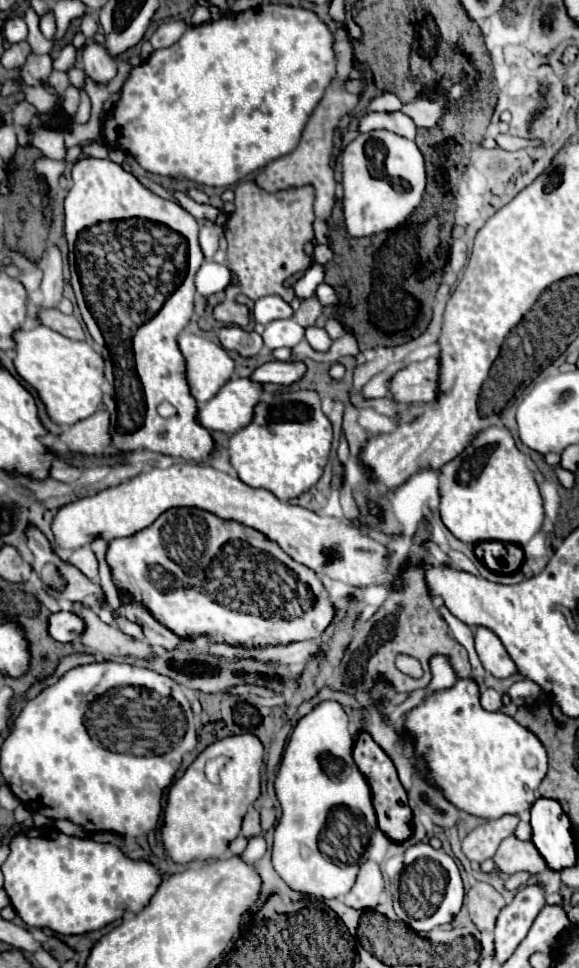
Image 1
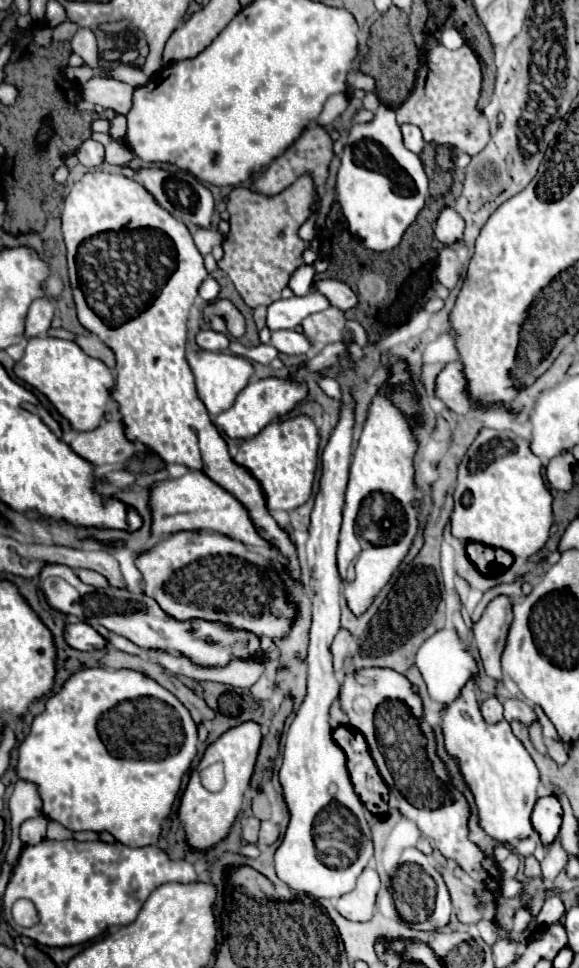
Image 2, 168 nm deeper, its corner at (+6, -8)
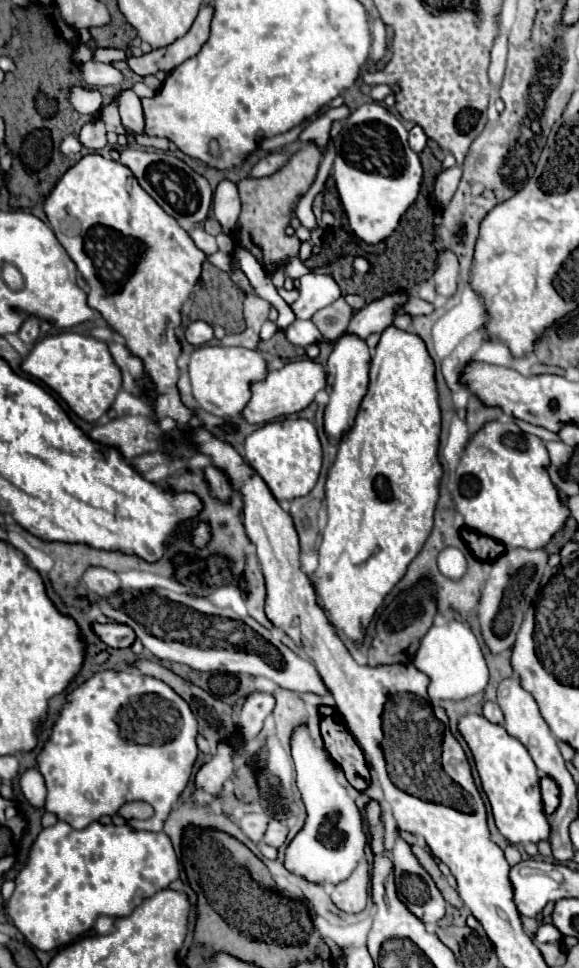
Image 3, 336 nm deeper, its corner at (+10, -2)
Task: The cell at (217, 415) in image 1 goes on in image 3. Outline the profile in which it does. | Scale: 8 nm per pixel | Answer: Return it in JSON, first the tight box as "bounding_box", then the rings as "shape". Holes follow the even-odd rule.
{"bounding_box":[242,360,326,424],"shape":[[[298,360],[288,362],[280,370],[270,370],[264,378],[264,382],[252,382],[252,398],[242,410],[242,418],[250,424],[264,424],[278,416],[288,416],[304,410],[314,396],[326,386],[326,372],[320,364],[312,360]]]}

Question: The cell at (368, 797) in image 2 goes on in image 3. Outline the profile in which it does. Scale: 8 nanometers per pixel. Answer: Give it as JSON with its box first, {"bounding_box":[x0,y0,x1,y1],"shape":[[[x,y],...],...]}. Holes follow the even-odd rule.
{"bounding_box":[320,708,370,792],"shape":[[[320,708],[320,732],[324,746],[332,760],[342,768],[346,780],[358,790],[364,792],[370,786],[370,768],[366,764],[364,752],[356,744],[354,736],[346,730],[336,708]]]}

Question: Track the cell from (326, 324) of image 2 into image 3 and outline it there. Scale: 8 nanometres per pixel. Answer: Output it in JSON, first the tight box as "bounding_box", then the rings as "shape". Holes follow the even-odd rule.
{"bounding_box":[310,298,352,340],"shape":[[[338,298],[330,306],[318,310],[310,320],[316,324],[316,328],[326,340],[336,340],[340,338],[340,334],[344,334],[350,318],[352,318],[352,308],[344,302],[344,298]]]}

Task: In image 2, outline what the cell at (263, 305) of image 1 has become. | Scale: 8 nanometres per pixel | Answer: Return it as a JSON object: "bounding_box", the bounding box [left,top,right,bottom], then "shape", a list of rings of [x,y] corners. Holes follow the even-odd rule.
{"bounding_box":[266,290,330,330],"shape":[[[318,290],[308,292],[306,296],[298,298],[292,296],[288,300],[278,300],[274,304],[268,306],[268,318],[266,318],[266,326],[270,330],[280,330],[280,328],[296,328],[306,316],[322,312],[330,306],[328,298],[324,294],[320,294]]]}

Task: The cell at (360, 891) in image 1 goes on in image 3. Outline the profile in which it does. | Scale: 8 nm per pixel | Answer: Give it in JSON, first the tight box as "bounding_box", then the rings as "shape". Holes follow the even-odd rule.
{"bounding_box":[330,860,370,914],"shape":[[[362,860],[356,866],[356,870],[332,890],[330,898],[340,910],[356,914],[366,908],[368,886],[370,886],[370,870],[368,870],[368,862]]]}

